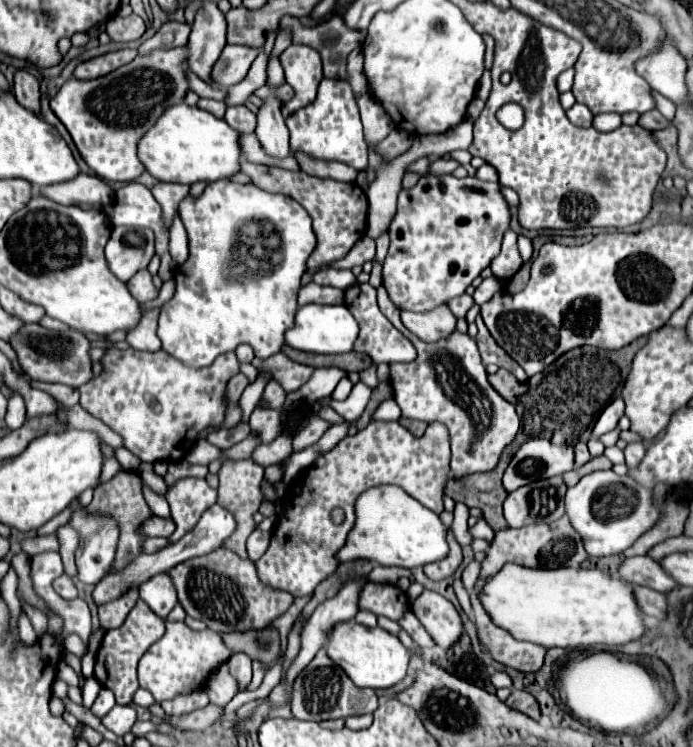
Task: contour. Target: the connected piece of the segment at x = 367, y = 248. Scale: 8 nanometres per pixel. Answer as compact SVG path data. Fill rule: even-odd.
M364 237L362 241L358 241L352 247L352 251L346 257L342 257L340 261L334 261L332 265L326 265L322 269L330 269L330 267L336 267L336 269L352 269L354 265L364 265L366 261L372 261L374 259L374 253L376 253L374 239Z

